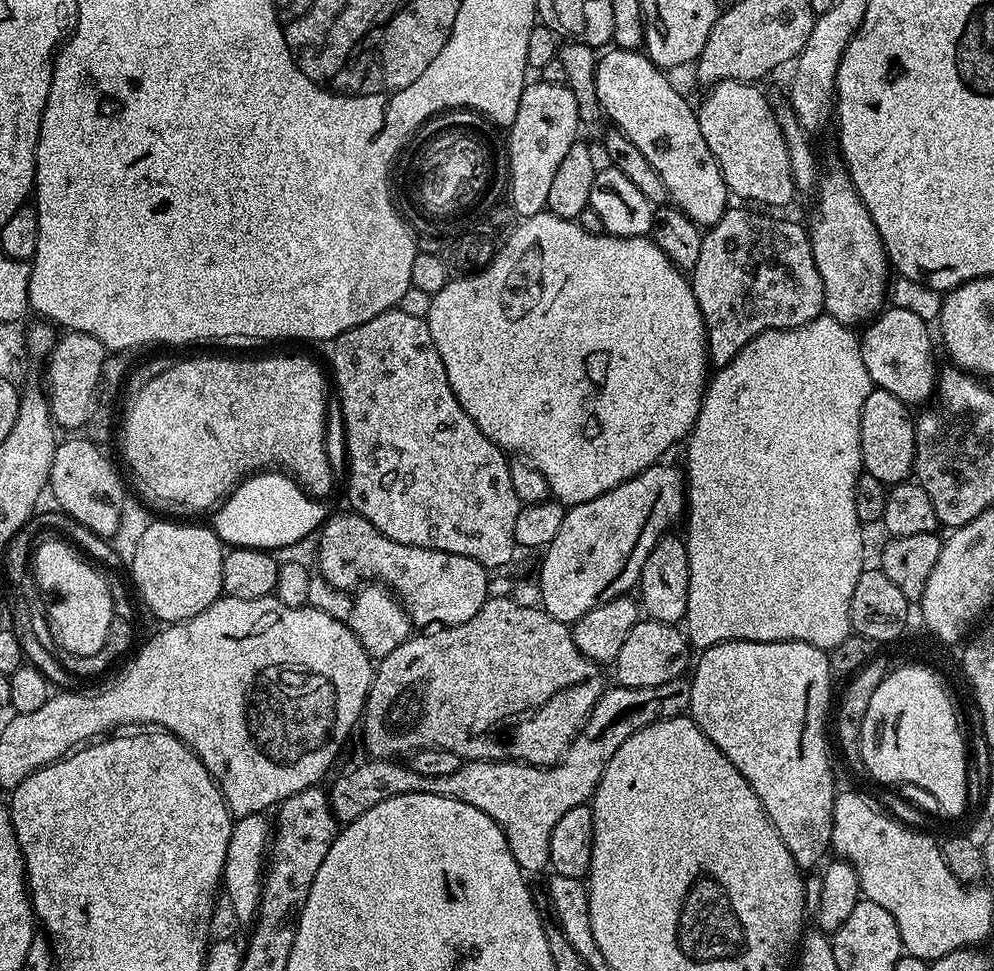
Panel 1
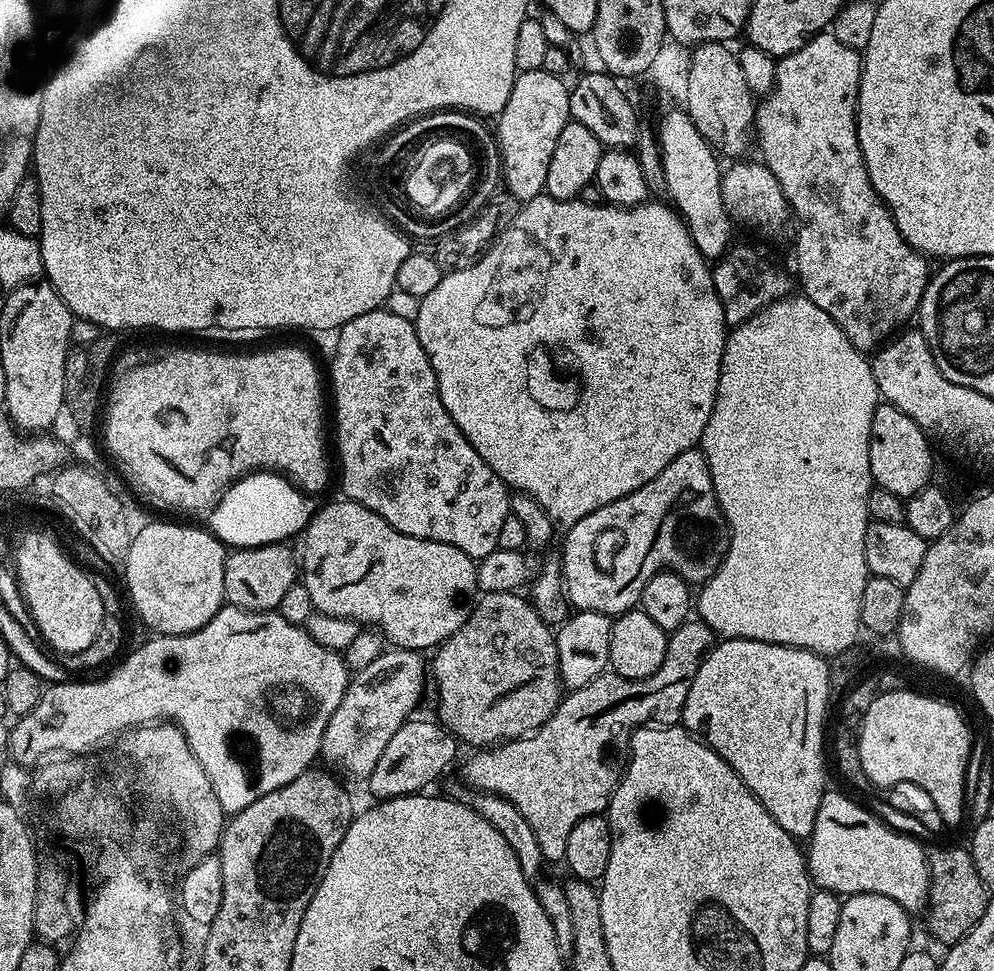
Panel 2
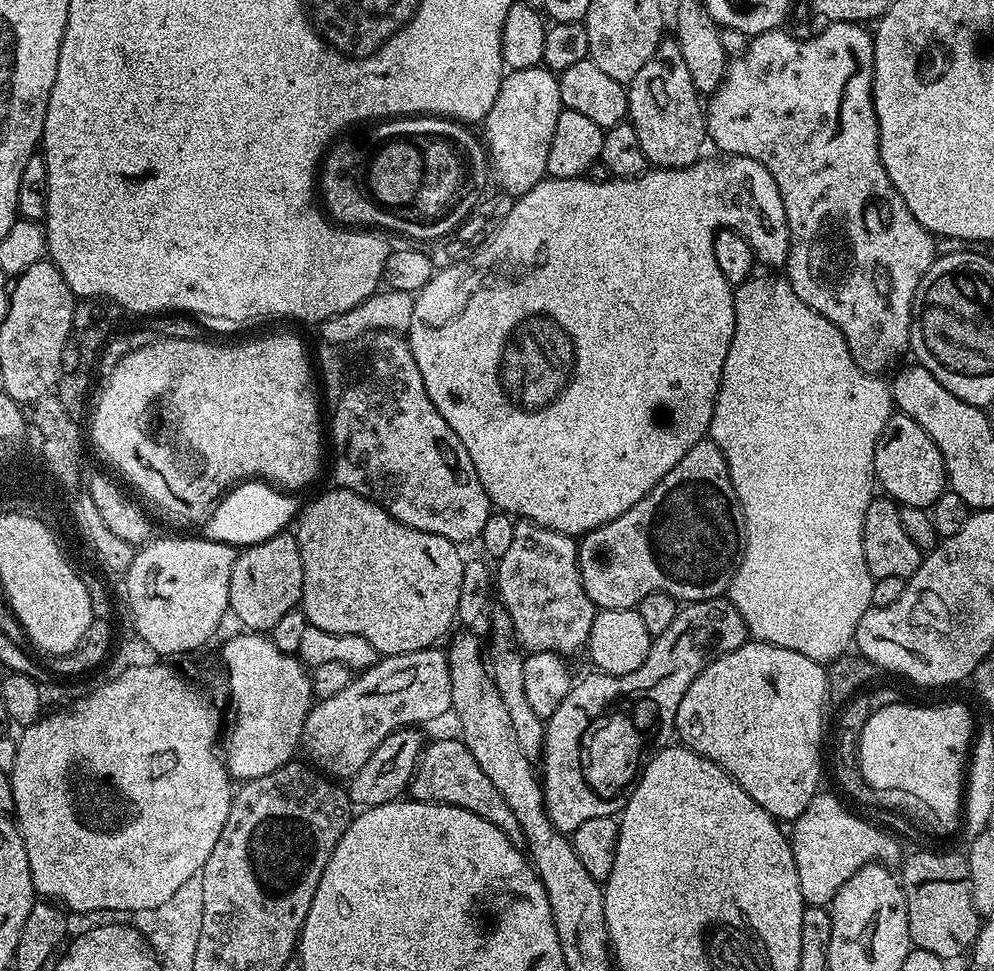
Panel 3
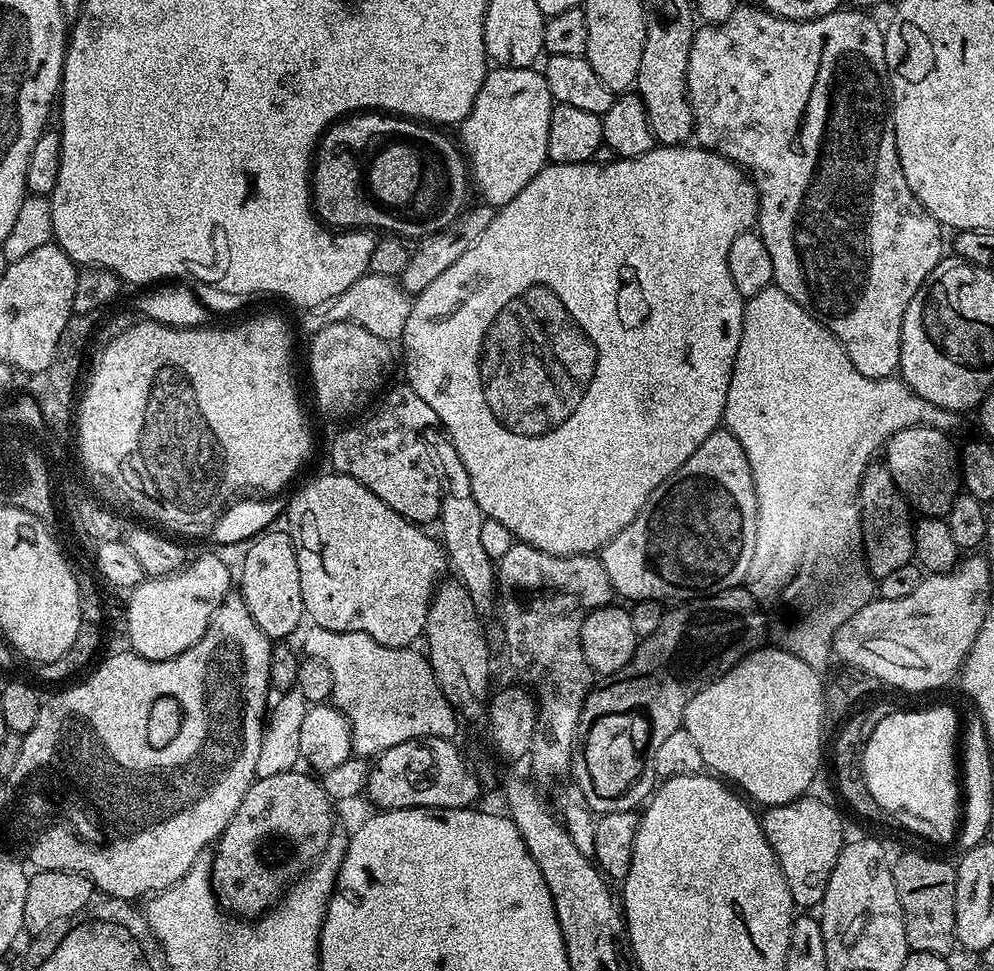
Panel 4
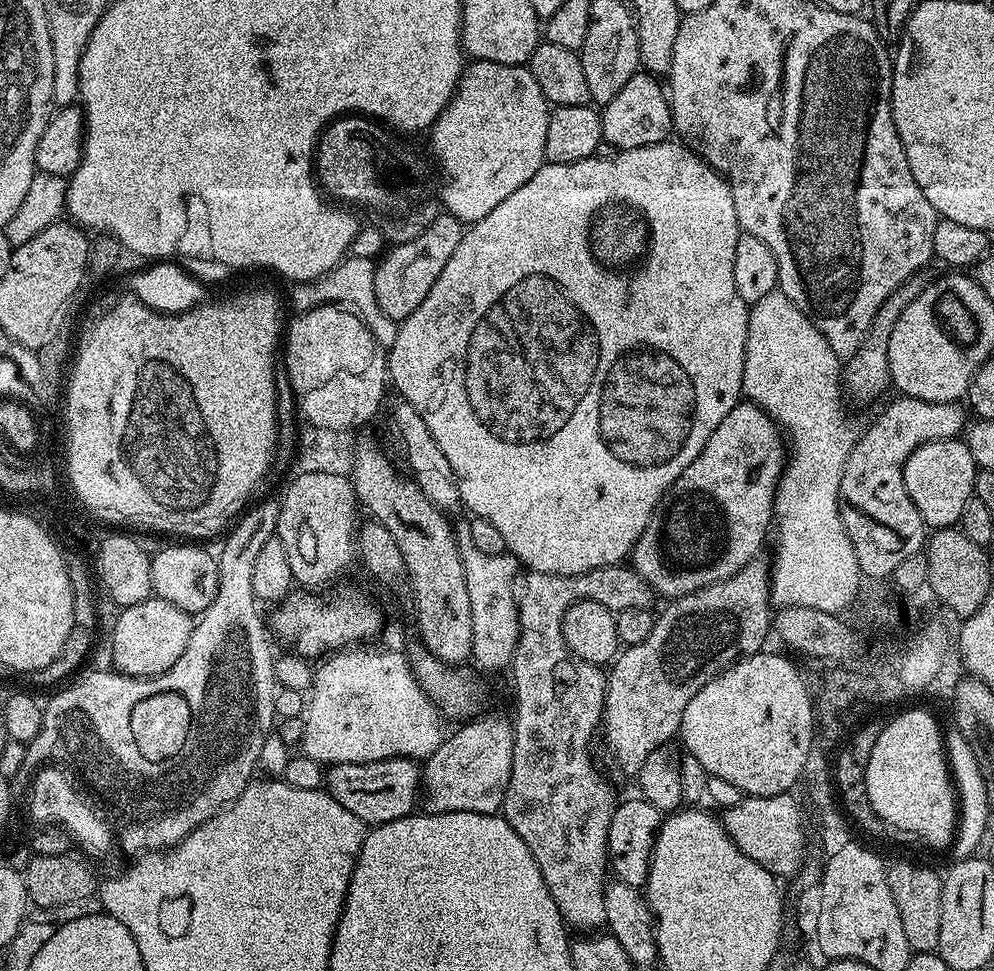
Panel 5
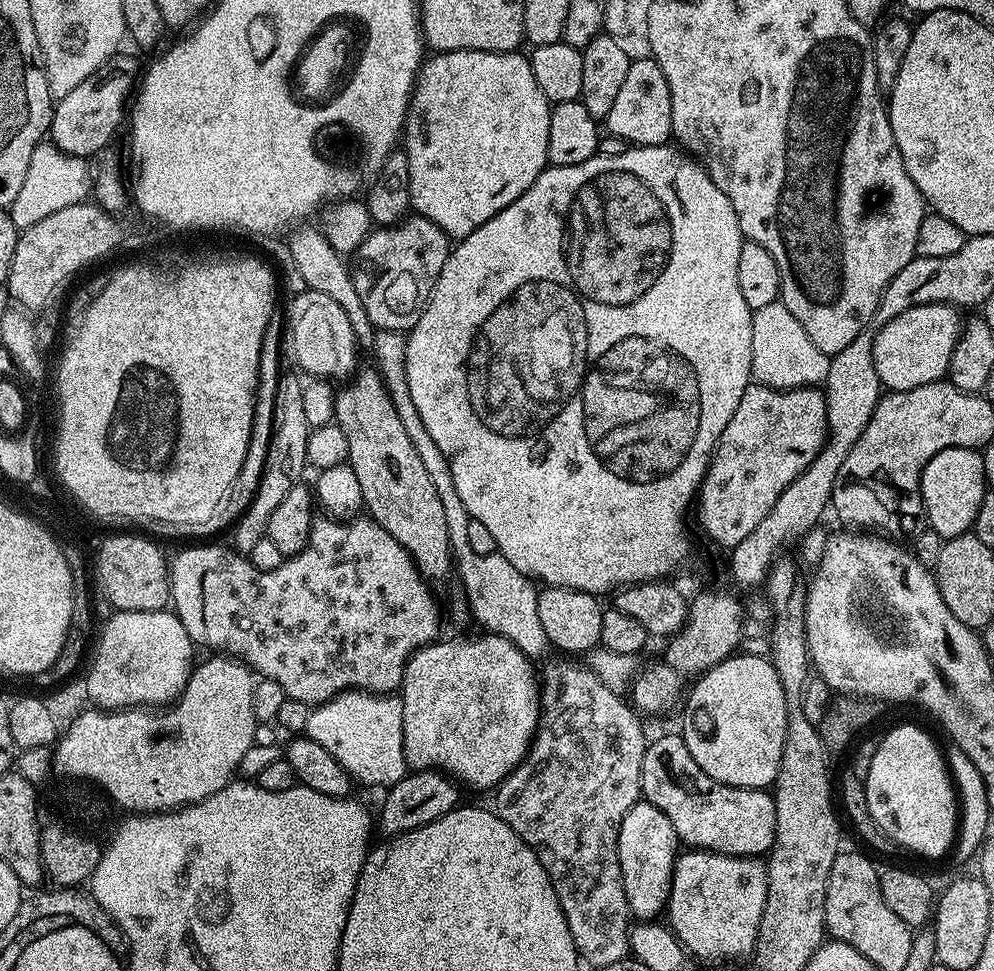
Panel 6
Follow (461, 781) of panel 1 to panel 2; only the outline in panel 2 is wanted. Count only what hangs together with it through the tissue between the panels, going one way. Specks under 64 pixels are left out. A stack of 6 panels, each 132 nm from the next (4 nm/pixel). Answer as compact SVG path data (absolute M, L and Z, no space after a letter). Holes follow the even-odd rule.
M699 618L689 619L688 623L683 624L677 628L675 632L671 633L668 638L668 645L666 646L666 658L662 662L662 666L658 666L658 670L654 670L654 674L650 674L641 680L623 680L621 676L615 674L605 674L594 678L594 682L590 682L581 688L571 689L563 697L558 707L553 714L540 728L531 734L524 734L519 739L511 739L507 742L501 743L499 746L493 747L491 750L476 750L474 754L464 764L464 778L471 785L470 788L479 792L493 792L496 796L505 796L512 804L516 805L516 809L522 814L522 818L526 818L526 822L530 822L530 830L534 830L534 838L538 838L538 846L542 846L542 854L545 861L557 862L563 861L566 854L566 838L570 838L570 830L574 830L574 826L578 826L578 822L582 822L582 818L587 816L599 816L607 809L612 791L620 784L621 775L626 767L625 761L615 760L616 748L612 745L612 736L620 736L631 733L633 730L648 725L656 726L676 726L681 723L684 715L684 703L686 702L686 694L690 694L690 682L694 678L694 674L698 670L698 666L704 661L705 656L712 651L714 647L714 633L712 629L704 625L704 621Z

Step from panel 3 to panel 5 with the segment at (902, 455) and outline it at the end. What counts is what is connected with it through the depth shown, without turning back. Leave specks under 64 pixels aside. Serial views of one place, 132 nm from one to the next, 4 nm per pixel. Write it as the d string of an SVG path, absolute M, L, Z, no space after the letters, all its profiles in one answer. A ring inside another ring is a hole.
M960 438L926 442L910 454L904 464L906 490L929 529L959 525L962 510L974 494L977 471L974 454L970 454L967 443Z

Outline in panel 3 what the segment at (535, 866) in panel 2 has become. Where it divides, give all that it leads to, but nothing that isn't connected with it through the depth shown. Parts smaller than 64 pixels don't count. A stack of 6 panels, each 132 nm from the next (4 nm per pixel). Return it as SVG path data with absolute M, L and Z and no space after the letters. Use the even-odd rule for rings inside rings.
M463 739L436 740L425 743L422 755L416 764L416 772L412 775L410 785L411 799L421 800L427 804L449 804L462 810L470 810L470 814L478 814L478 818L486 818L494 826L498 826L510 838L510 842L520 846L524 843L522 826L518 826L518 818L514 818L514 810L510 810L506 798L482 774L482 766L474 762L474 754L465 746Z

